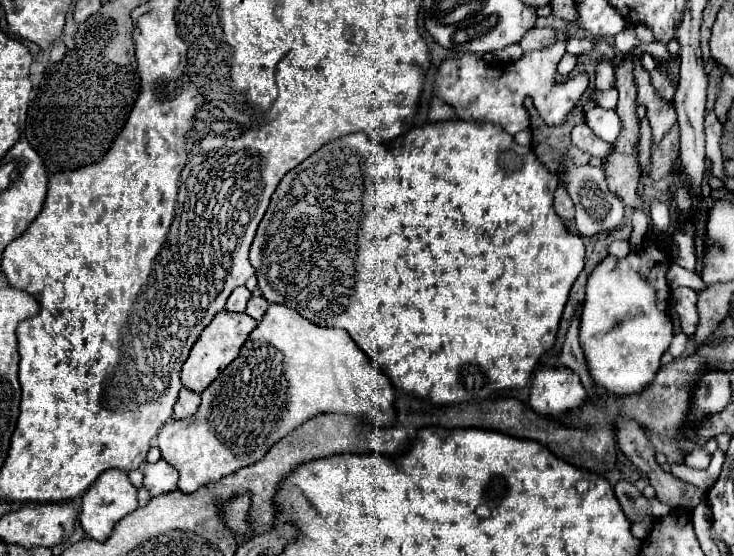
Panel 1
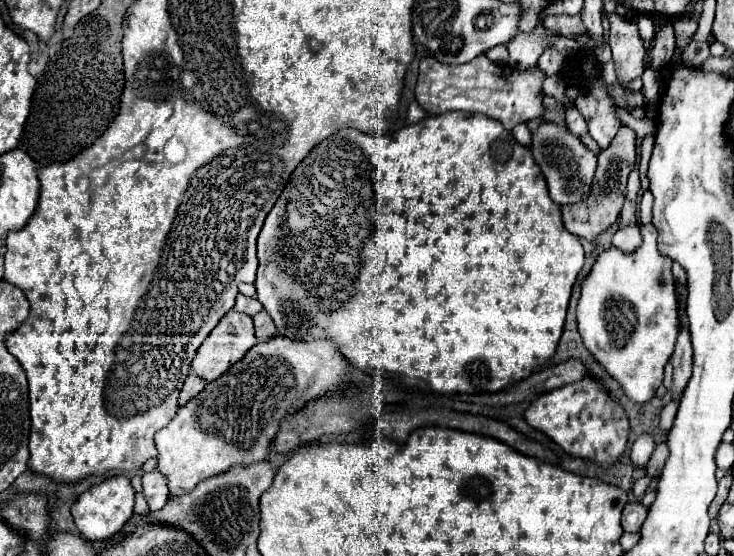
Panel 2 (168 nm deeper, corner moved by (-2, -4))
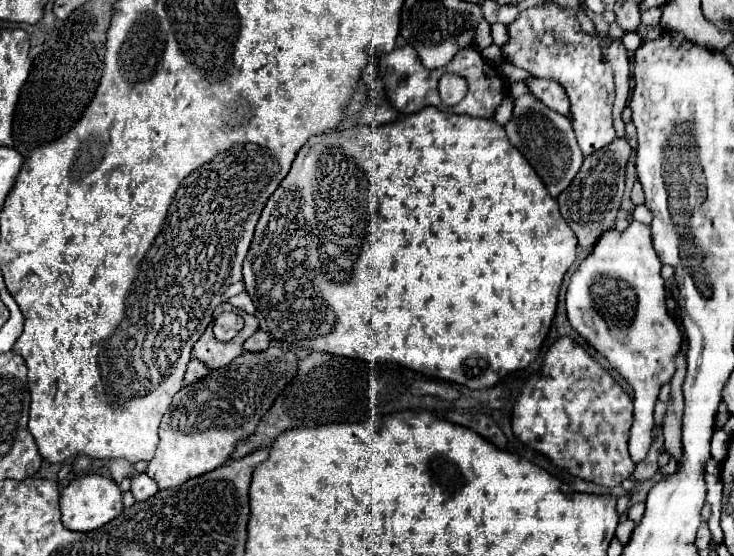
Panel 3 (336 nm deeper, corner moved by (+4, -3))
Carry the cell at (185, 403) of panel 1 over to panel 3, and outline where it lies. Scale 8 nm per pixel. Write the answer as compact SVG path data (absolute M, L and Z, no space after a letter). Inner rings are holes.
M191 359L191 361L189 361L189 365L187 365L187 373L185 373L183 385L191 385L191 383L195 383L195 381L203 379L207 373L209 373L209 369L207 369L201 361Z

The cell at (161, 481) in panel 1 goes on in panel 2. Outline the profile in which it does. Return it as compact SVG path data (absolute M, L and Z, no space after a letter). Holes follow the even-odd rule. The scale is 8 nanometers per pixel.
M153 470L149 474L143 474L143 496L149 504L151 510L159 510L165 506L167 498L169 498L169 488L167 488L167 480L159 470Z

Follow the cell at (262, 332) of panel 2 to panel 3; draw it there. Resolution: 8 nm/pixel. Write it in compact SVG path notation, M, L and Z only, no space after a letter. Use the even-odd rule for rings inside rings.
M259 329L257 333L253 333L247 341L245 341L245 351L253 351L253 353L257 353L257 351L265 351L267 347L269 347L269 343L271 343L271 337L267 335L267 331L263 331L263 329Z

